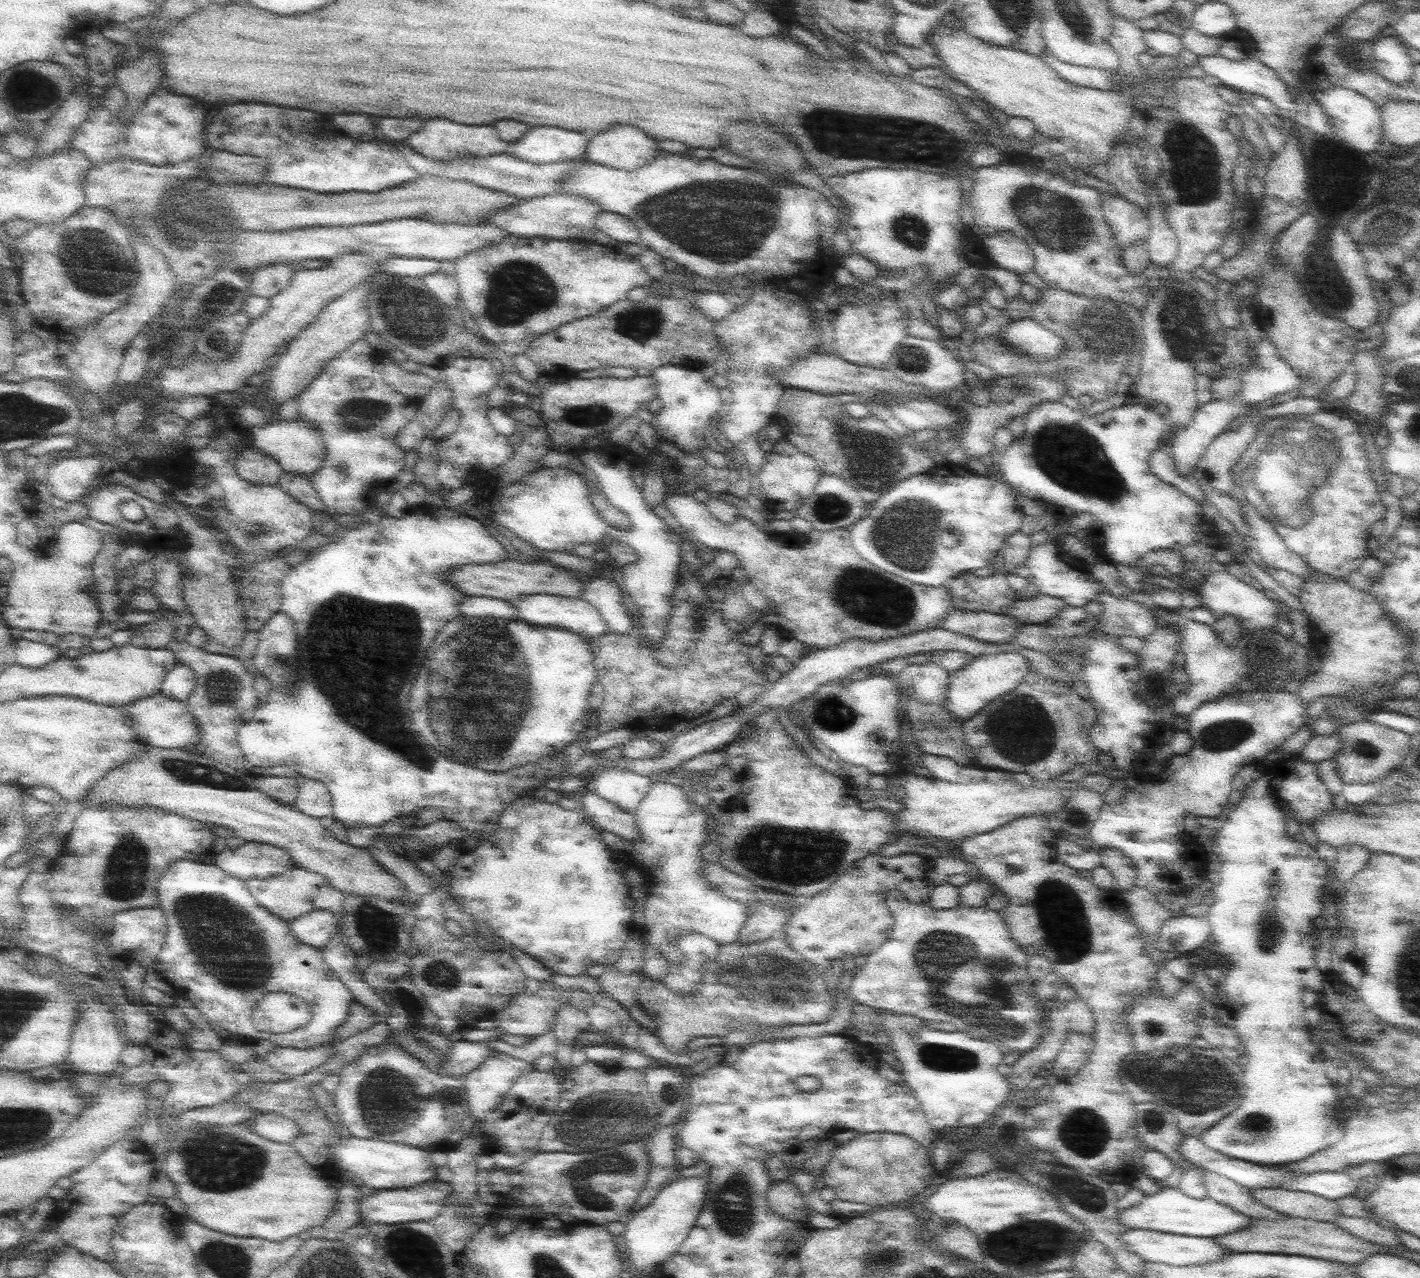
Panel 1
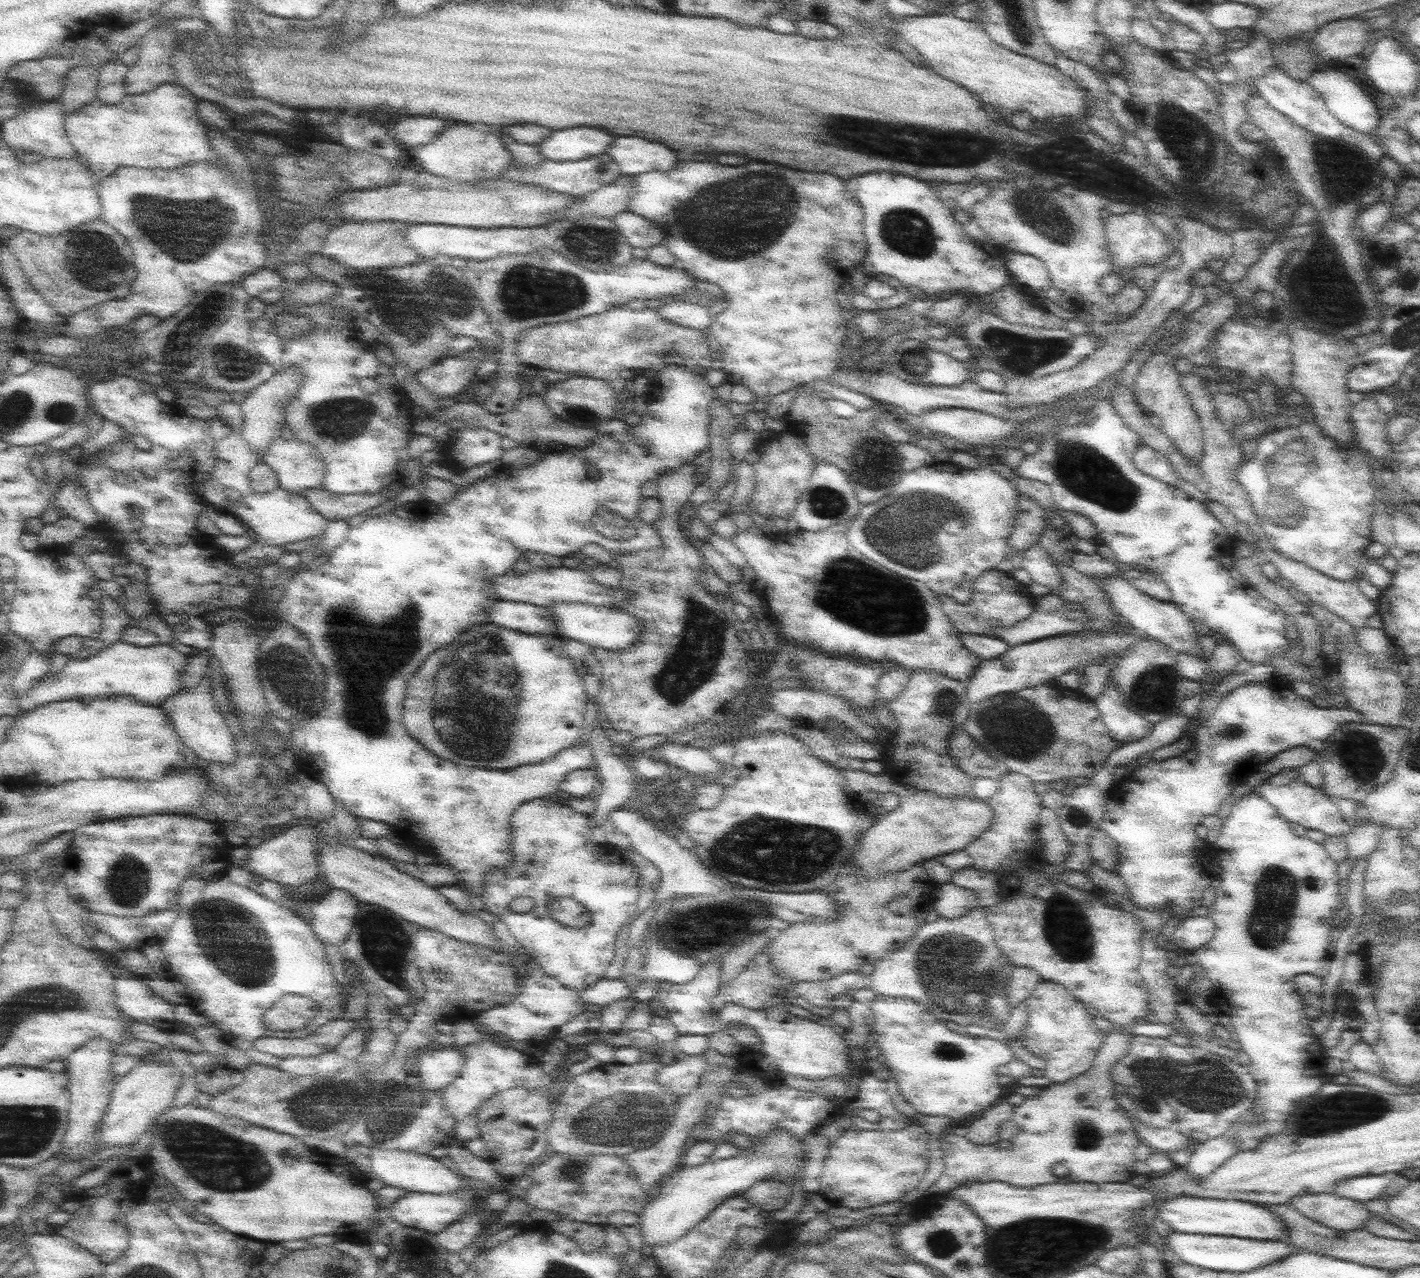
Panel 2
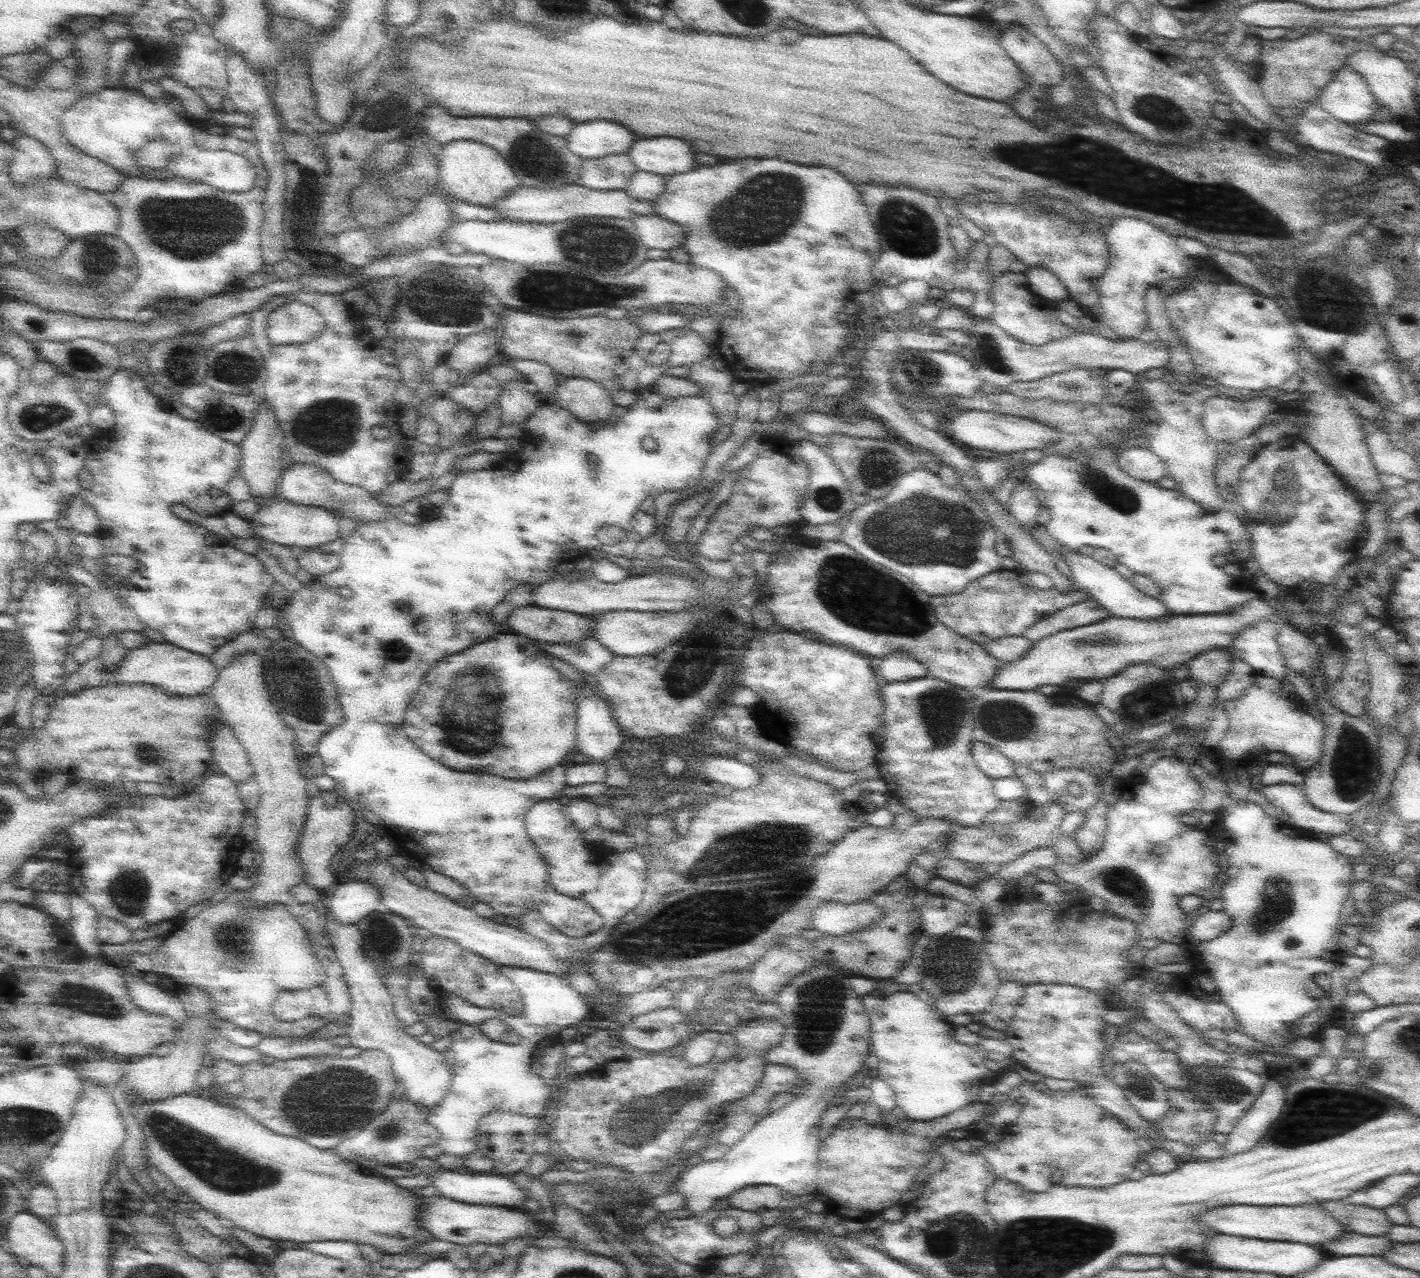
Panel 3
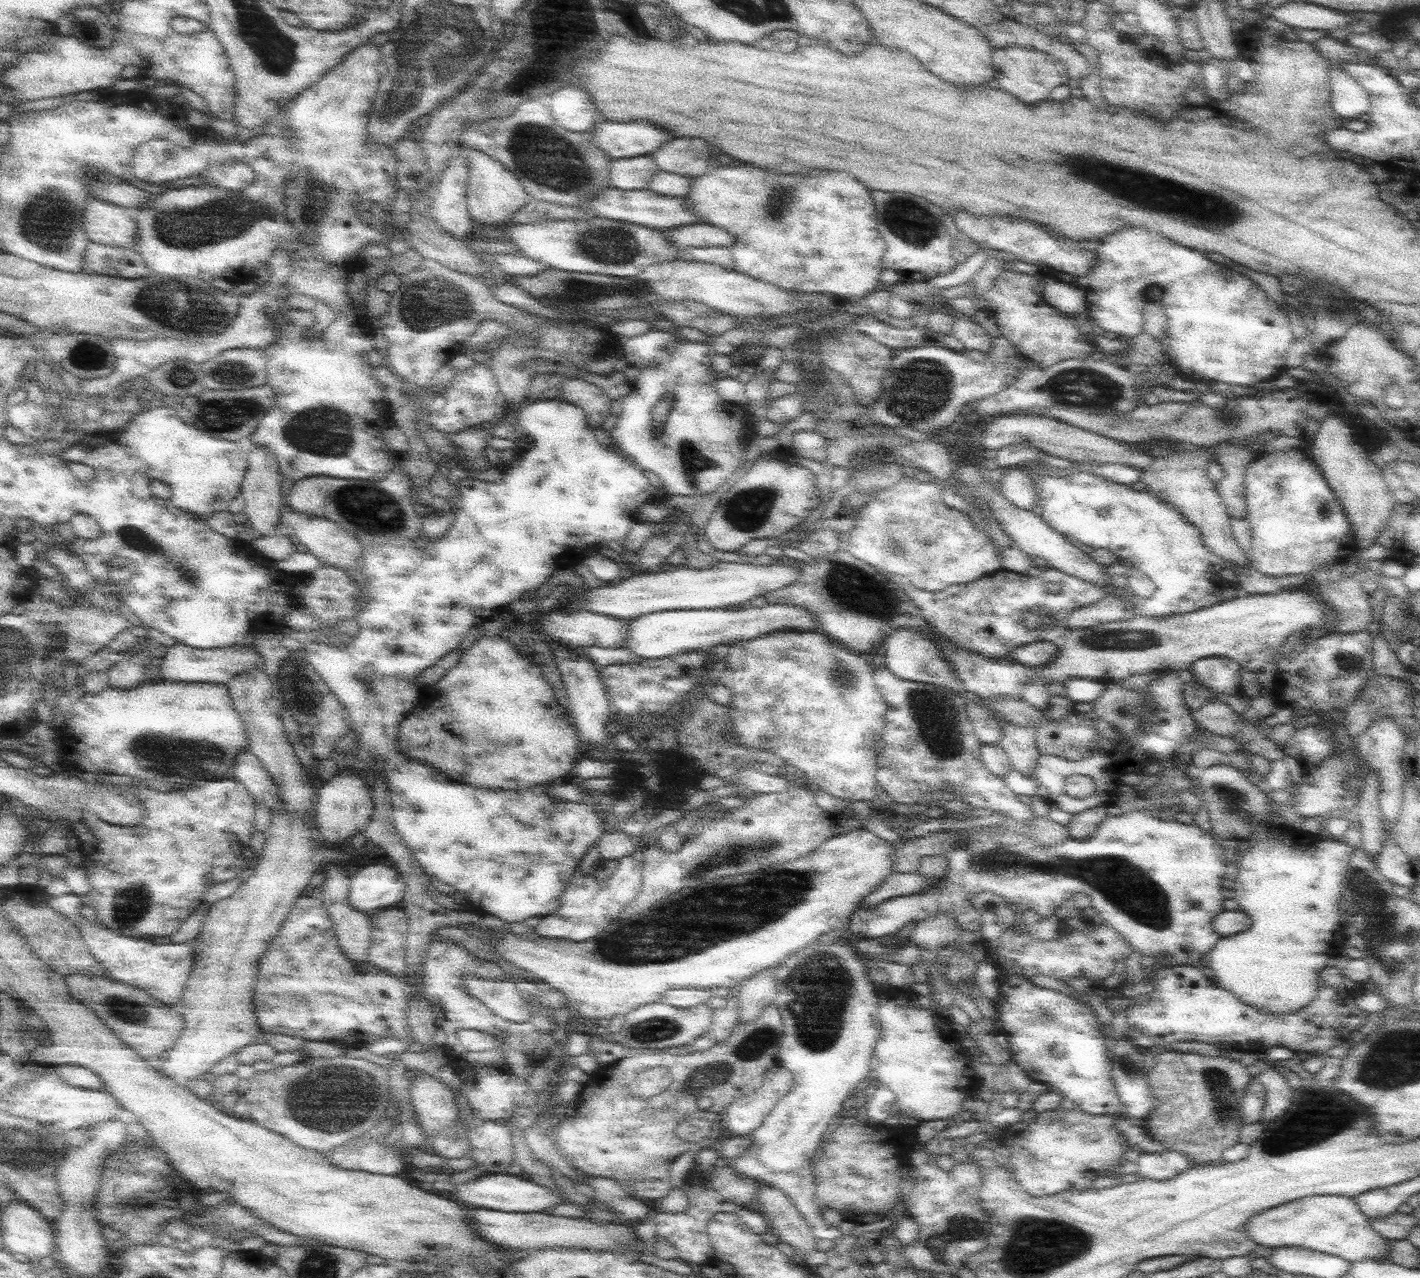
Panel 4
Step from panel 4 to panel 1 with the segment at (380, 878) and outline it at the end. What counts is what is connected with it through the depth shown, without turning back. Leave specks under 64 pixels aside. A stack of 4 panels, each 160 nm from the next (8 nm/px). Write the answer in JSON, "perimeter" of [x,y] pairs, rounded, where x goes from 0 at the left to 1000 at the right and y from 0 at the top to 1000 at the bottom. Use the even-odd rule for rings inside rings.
{"perimeter":[[[224,711],[204,721],[204,729],[213,739],[227,743],[237,730],[237,718],[234,713]]]}

